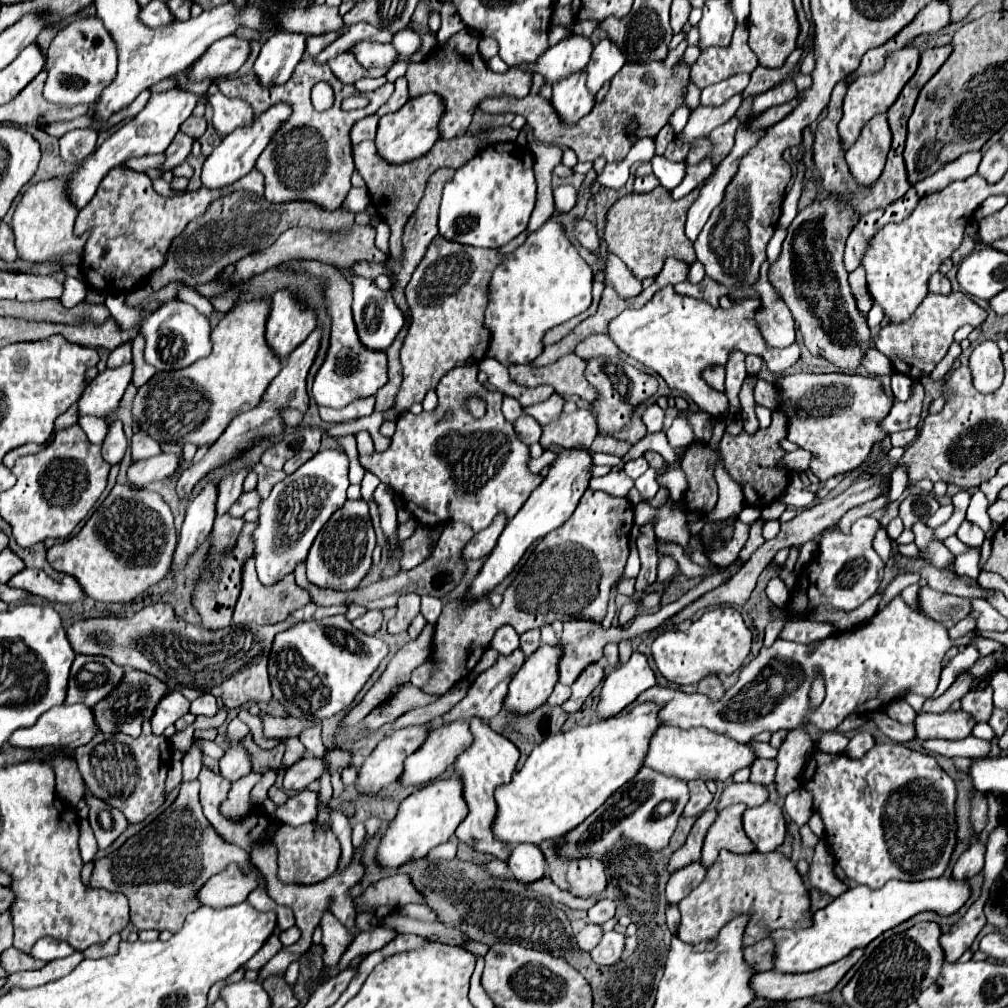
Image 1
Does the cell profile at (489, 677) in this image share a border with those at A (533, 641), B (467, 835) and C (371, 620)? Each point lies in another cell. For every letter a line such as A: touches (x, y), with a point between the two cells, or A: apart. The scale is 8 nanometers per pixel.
A: touches (522, 652)
B: touches (479, 718)
C: apart

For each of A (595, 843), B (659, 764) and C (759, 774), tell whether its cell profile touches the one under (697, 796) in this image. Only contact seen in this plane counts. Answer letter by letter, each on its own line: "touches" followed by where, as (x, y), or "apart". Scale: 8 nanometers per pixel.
A: touches (688, 799)
B: touches (698, 778)
C: apart

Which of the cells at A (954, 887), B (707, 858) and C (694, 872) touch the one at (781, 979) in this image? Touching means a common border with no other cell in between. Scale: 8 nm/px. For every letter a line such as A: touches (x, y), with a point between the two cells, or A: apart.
A: touches (818, 968)
B: apart
C: apart

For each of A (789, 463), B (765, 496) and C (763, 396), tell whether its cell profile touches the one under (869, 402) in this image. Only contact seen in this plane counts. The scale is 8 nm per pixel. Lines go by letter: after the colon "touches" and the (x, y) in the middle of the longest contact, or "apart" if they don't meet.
A: touches (810, 455)
B: touches (787, 421)
C: touches (775, 395)

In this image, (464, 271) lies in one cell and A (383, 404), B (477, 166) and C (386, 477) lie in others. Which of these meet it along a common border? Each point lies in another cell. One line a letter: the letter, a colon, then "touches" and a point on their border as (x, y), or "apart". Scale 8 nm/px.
A: touches (401, 366)
B: touches (465, 244)
C: touches (451, 370)

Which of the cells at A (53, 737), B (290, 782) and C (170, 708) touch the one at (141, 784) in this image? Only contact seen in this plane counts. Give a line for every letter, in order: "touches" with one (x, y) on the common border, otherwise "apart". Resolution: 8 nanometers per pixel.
A: touches (87, 742)
B: apart
C: touches (152, 729)

